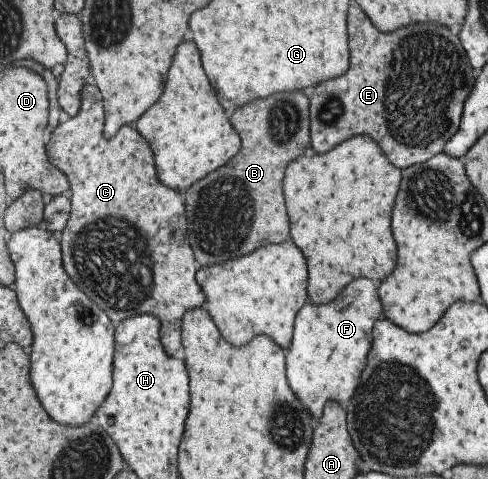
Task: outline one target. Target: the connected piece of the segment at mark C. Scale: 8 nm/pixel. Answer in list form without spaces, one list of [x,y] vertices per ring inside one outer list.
[[[86,83],[80,93],[80,106],[78,114],[74,118],[68,118],[66,122],[61,122],[52,130],[48,142],[45,145],[46,156],[48,162],[58,168],[64,176],[66,176],[70,186],[70,216],[66,221],[64,230],[58,235],[61,250],[61,265],[71,281],[78,287],[110,320],[113,324],[122,322],[122,318],[130,318],[130,314],[151,314],[156,317],[160,323],[159,341],[162,350],[166,356],[172,356],[178,348],[180,348],[180,329],[182,324],[182,316],[186,310],[190,308],[201,308],[204,300],[204,293],[200,290],[200,286],[196,284],[195,274],[199,268],[198,263],[192,256],[190,244],[186,242],[186,218],[184,218],[184,202],[182,202],[182,193],[172,188],[162,186],[154,176],[156,176],[156,168],[154,168],[154,160],[152,160],[152,152],[146,144],[146,140],[130,126],[122,126],[116,134],[108,140],[104,140],[102,136],[103,130],[103,109],[100,103],[100,94],[98,88],[92,83]]]

